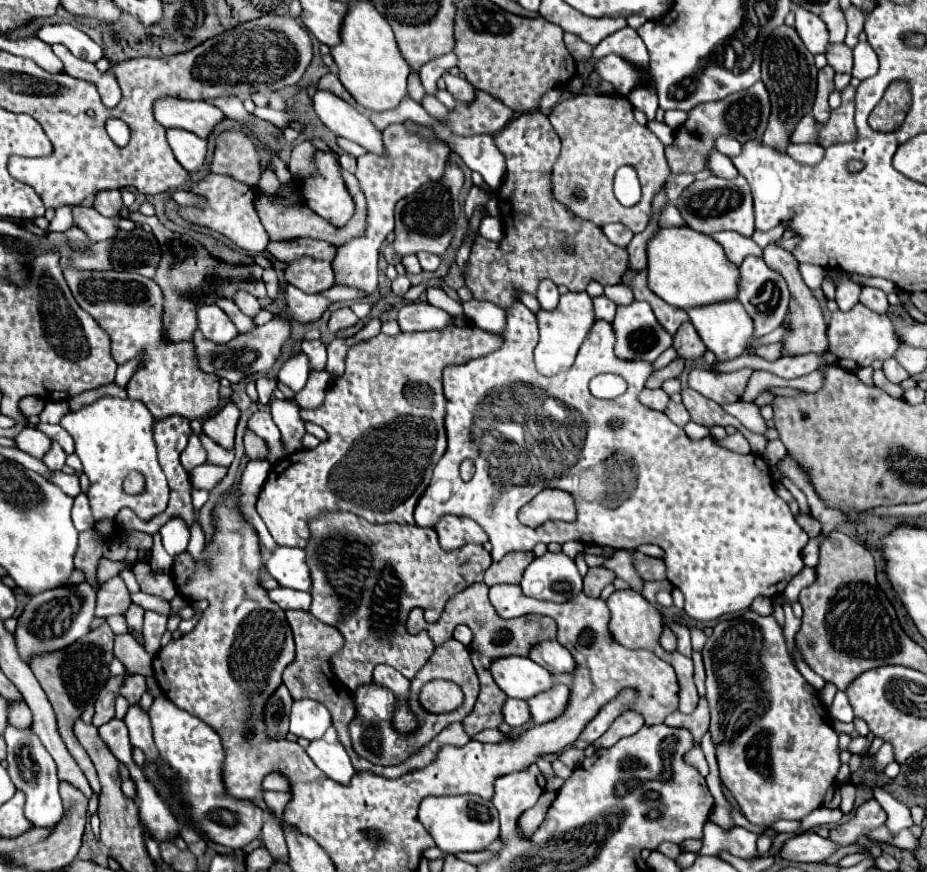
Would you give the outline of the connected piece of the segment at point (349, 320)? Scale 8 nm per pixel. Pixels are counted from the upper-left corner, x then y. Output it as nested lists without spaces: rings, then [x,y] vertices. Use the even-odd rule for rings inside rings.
[[[341,308],[341,310],[335,310],[335,312],[331,314],[327,328],[329,328],[331,334],[335,334],[335,332],[339,332],[339,330],[345,330],[345,328],[355,326],[357,322],[359,322],[359,318],[355,318],[355,314],[353,314],[351,308]]]

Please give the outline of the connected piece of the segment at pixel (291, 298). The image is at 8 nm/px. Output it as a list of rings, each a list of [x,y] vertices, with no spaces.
[[[295,286],[285,288],[285,298],[287,298],[287,314],[279,314],[287,320],[297,320],[297,322],[313,322],[321,318],[321,314],[327,310],[331,304],[327,298],[317,296],[317,294],[305,294]]]

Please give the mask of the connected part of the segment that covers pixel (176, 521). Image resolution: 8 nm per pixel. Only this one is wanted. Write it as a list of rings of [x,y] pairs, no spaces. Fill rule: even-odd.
[[[181,516],[169,518],[169,522],[161,528],[163,547],[172,557],[186,550],[189,536],[191,536],[189,524]]]

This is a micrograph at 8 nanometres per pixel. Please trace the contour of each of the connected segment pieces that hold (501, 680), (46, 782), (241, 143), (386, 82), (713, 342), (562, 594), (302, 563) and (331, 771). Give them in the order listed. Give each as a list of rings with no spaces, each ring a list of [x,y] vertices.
[[[521,656],[497,658],[491,664],[491,674],[509,698],[519,700],[529,700],[555,686],[555,678],[551,672]]]
[[[7,724],[3,738],[7,742],[7,770],[9,776],[15,784],[17,790],[23,790],[27,796],[25,802],[25,816],[33,822],[33,826],[45,826],[45,828],[53,828],[61,816],[63,816],[63,806],[61,806],[61,798],[59,798],[59,778],[57,778],[57,766],[53,764],[53,758],[49,756],[49,752],[45,752],[45,746],[41,744],[41,740],[37,740],[37,734],[33,732],[33,726],[29,728],[11,728],[11,724]]]
[[[241,130],[223,132],[217,138],[211,172],[231,176],[247,186],[255,186],[261,176],[257,146]]]
[[[355,2],[349,6],[341,28],[341,44],[331,48],[331,56],[339,66],[339,80],[347,92],[371,112],[395,110],[407,96],[409,64],[401,56],[389,22],[379,16],[371,2]]]
[[[739,300],[725,302],[725,304],[711,304],[711,306],[701,306],[701,308],[691,308],[689,310],[689,320],[697,328],[701,340],[705,342],[707,350],[711,350],[717,356],[717,362],[725,360],[735,360],[745,354],[749,340],[753,338],[753,320],[749,320],[749,314],[745,308],[741,308]]]
[[[545,552],[541,558],[535,558],[521,580],[521,588],[525,596],[537,598],[537,600],[551,600],[551,602],[569,602],[573,596],[577,596],[583,590],[583,578],[577,570],[575,560],[571,560],[563,552]]]
[[[279,546],[265,562],[267,572],[285,588],[311,590],[309,566],[303,548]]]
[[[329,728],[321,740],[311,742],[307,754],[319,770],[323,770],[331,780],[339,784],[349,784],[351,776],[355,776],[355,768],[343,744],[337,740],[335,728]]]

